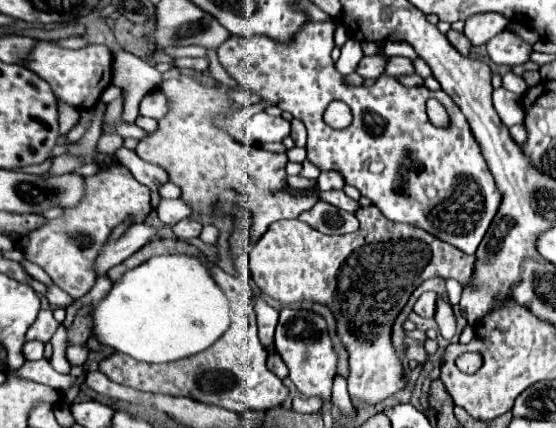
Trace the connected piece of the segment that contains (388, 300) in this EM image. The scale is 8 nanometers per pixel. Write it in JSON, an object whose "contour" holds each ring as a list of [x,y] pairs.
{"contour":[[[375,206],[359,208],[355,216],[359,218],[361,226],[355,234],[346,235],[321,234],[299,220],[277,220],[269,226],[269,230],[251,250],[249,268],[253,274],[253,282],[259,286],[259,290],[271,298],[279,298],[281,304],[311,300],[325,304],[333,312],[337,336],[349,354],[347,390],[353,406],[359,410],[367,404],[381,404],[383,400],[407,386],[407,374],[391,342],[391,330],[397,314],[407,304],[415,286],[435,276],[455,278],[461,286],[465,286],[471,282],[475,256],[459,252],[455,246],[437,240],[421,228],[389,222]]]}

